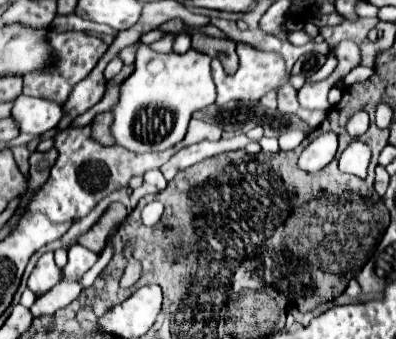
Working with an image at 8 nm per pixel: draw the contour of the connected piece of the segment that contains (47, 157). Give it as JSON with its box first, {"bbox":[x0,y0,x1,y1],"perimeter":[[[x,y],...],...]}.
{"bbox":[30,148,58,190],"perimeter":[[[52,148],[50,152],[32,152],[30,154],[30,190],[36,190],[46,182],[50,168],[56,162],[56,156],[58,156],[56,148]]]}

